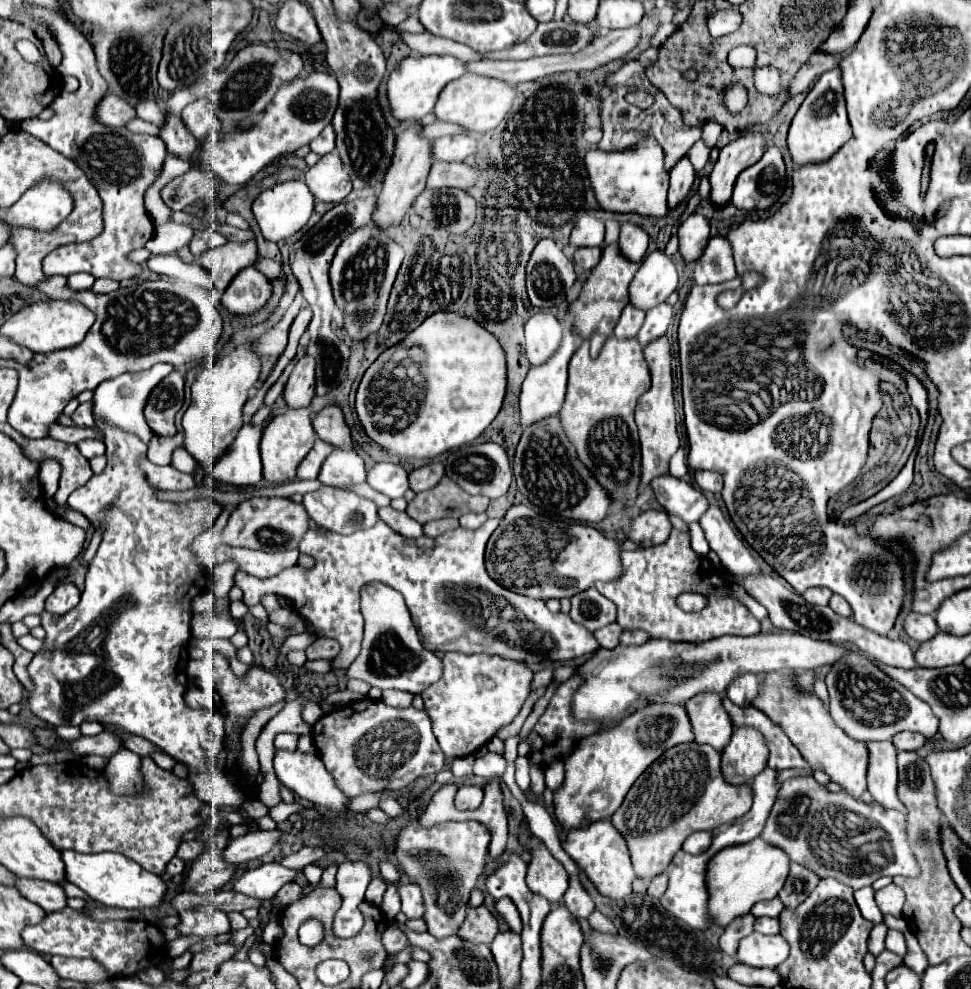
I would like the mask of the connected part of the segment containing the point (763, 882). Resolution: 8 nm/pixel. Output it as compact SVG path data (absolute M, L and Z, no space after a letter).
M755 838L747 844L737 844L723 848L707 862L705 884L709 892L707 910L715 926L725 928L731 920L745 916L761 900L771 900L783 888L789 872L789 856L771 844L765 844L761 838Z

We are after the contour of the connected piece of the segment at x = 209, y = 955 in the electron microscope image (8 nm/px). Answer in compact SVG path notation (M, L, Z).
M230 943L219 944L219 946L213 946L209 950L203 950L201 952L201 958L193 958L191 962L191 970L193 972L199 972L199 970L205 970L209 966L220 966L223 962L229 960L237 952L235 946Z

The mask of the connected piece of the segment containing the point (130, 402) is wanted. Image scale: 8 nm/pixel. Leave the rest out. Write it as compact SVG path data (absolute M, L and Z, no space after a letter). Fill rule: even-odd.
M155 364L153 368L145 370L145 372L133 372L133 374L123 374L123 376L117 376L117 378L111 378L111 380L105 380L103 384L99 384L95 388L95 396L93 396L93 402L95 402L95 408L93 408L93 414L107 420L109 424L115 424L127 432L133 432L137 434L145 444L151 440L153 432L151 428L147 426L145 422L145 416L143 416L143 408L147 404L147 398L151 394L151 390L163 380L167 378L171 372L175 370L175 366L171 364Z

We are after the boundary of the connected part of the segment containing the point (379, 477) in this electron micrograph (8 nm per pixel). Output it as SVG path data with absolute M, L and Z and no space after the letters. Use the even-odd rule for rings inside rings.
M379 462L367 472L367 484L389 498L401 498L409 488L407 470L401 464Z

